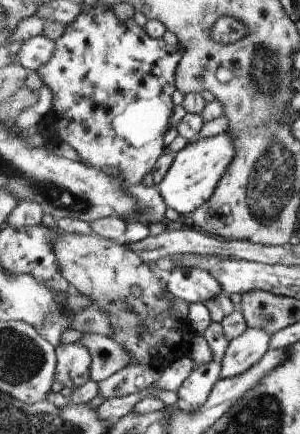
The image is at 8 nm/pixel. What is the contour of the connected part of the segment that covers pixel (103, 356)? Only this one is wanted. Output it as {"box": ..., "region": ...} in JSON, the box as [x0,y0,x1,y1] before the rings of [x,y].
{"box":[81,333,133,382],"region":[[[82,333],[81,342],[93,355],[93,380],[102,382],[133,363],[133,355],[111,337]]]}

